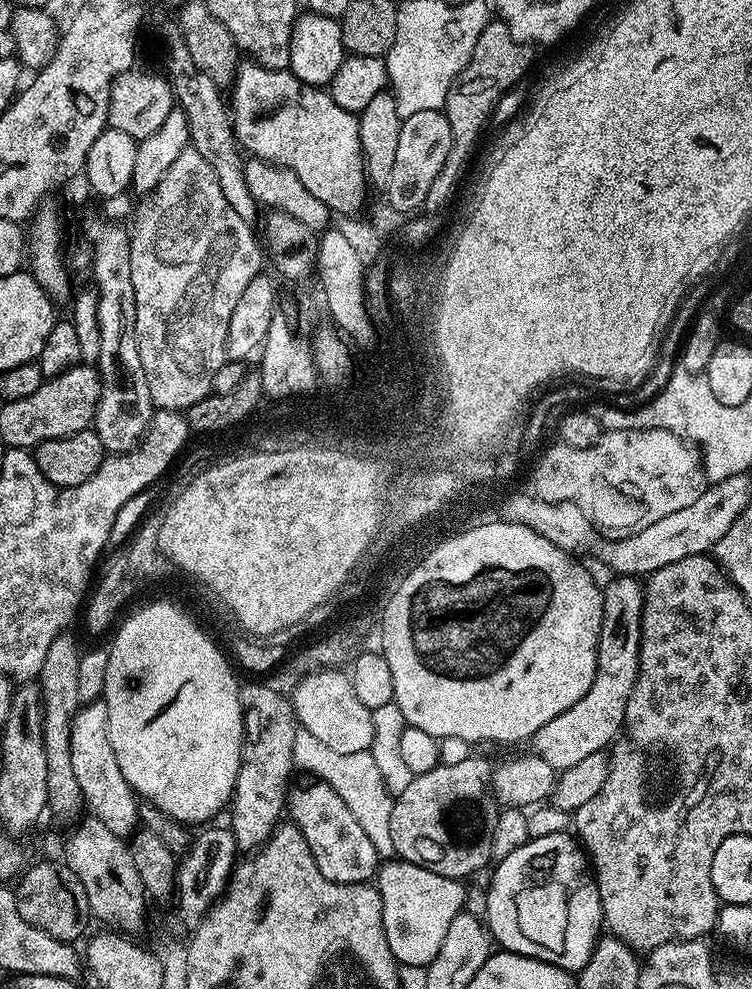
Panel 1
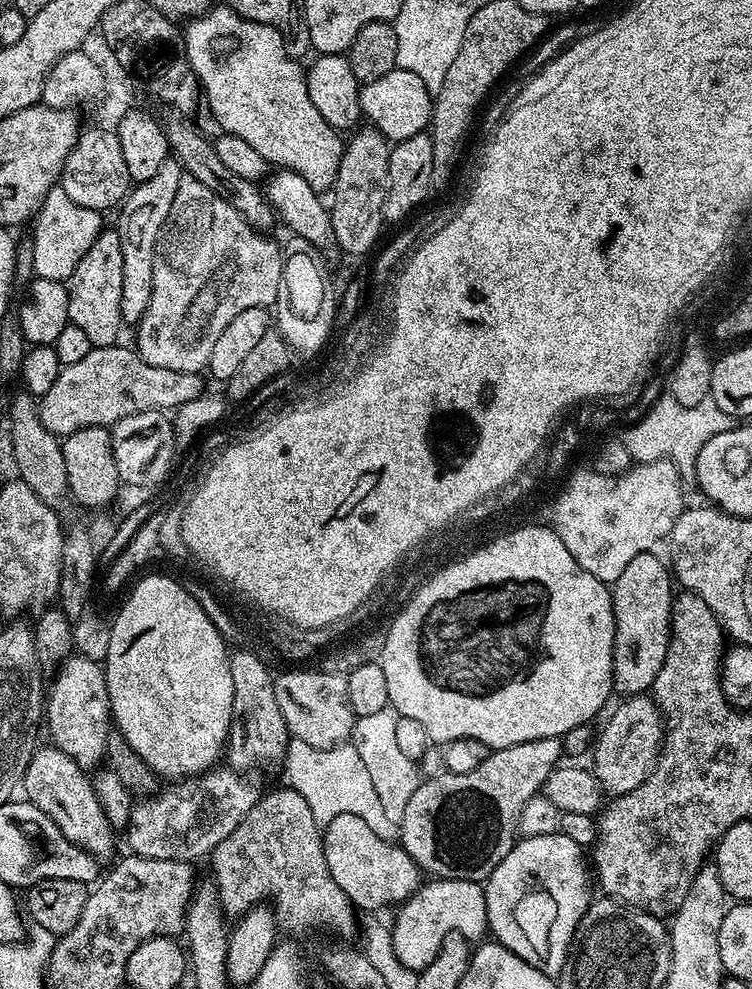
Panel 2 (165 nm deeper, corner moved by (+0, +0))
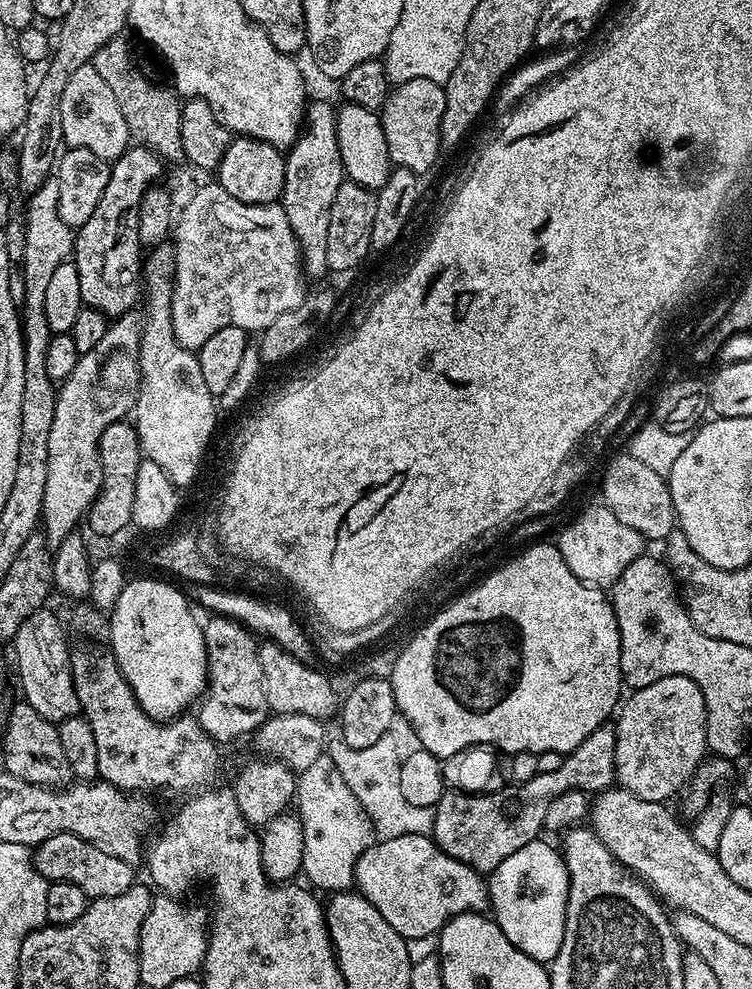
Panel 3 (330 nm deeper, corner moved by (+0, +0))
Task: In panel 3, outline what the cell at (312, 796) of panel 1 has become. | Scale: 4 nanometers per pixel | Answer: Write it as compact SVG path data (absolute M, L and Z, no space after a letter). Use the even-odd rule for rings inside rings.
M402 834L377 839L369 843L356 859L356 871L354 884L361 896L365 896L371 904L394 926L399 936L409 942L420 940L423 936L439 933L446 921L456 916L459 912L483 913L489 907L488 885L485 877L468 864L458 862L446 855L431 835L415 836L414 834Z

